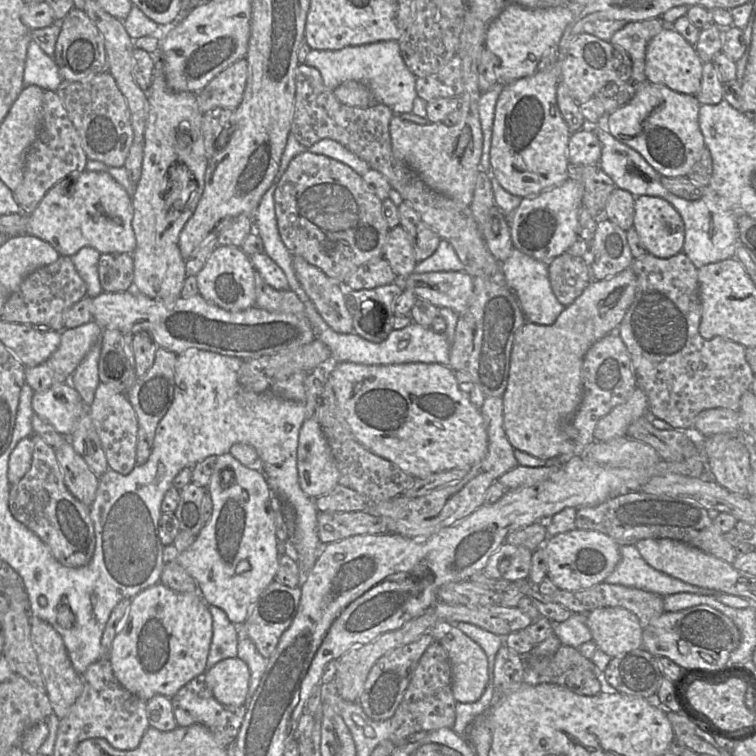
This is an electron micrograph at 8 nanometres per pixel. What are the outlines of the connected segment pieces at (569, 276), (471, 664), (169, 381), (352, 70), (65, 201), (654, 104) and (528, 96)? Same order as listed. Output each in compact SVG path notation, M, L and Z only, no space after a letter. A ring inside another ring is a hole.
M565 252L547 265L552 291L567 307L579 297L592 280L587 259Z
M439 620L430 630L433 639L446 650L452 670L452 692L455 700L472 703L479 700L488 683L488 660L483 649L459 630L455 624Z
M159 347L156 350L153 366L143 377L137 379L134 386L126 394L127 399L135 410L138 420L138 439L136 447L137 465L142 465L147 462L153 449L157 426L172 403L177 356L178 355L174 352Z
M390 40L361 46L348 46L336 51L311 49L304 63L316 68L321 74L324 85L332 91L346 81L356 81L369 89L375 103L386 105L394 115L412 111L413 101L417 97L416 77L405 65L398 41Z
M82 171L71 173L57 182L27 216L26 233L50 243L61 256L73 256L82 247L92 247L101 254L130 253L136 248L132 228L133 205L129 193L107 172Z
M646 81L625 105L607 113L603 126L618 141L637 151L660 176L687 176L705 147L699 128L700 103L693 95Z
M536 71L532 76L504 83L495 106L490 148L491 174L507 192L521 198L535 196L562 184L572 175L567 149L571 132L556 102L557 85L561 80L556 73Z

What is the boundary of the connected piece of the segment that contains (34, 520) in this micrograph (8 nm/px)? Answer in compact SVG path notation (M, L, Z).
M33 433L31 440L34 445L31 467L18 483L10 487L10 512L17 521L24 524L46 544L59 563L72 568L85 566L91 561L96 545L94 526L90 517L90 506L79 501L67 489L55 449L37 434Z

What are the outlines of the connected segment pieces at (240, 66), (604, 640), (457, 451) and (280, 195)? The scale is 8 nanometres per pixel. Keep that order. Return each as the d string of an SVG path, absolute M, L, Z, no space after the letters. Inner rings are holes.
M239 59L215 76L197 93L199 110L205 114L215 108L235 110L243 99L247 82L247 61Z
M601 607L587 613L586 624L597 648L617 657L642 647L638 617L622 607Z
M328 362L329 377L339 413L353 437L371 453L395 464L415 479L452 469L473 467L487 453L488 437L484 419L460 391L449 366L438 363L363 365Z
M309 151L296 155L279 181L274 202L279 234L289 252L303 257L341 284L361 265L383 256L390 229L383 215L382 201L366 189L360 175L339 161Z

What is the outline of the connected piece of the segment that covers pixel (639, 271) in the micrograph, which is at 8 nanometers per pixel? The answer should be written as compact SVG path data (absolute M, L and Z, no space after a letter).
M683 252L670 258L645 253L634 258L630 268L636 275L637 289L633 303L617 328L617 334L630 354L636 386L646 395L648 413L664 420L674 429L693 430L693 420L703 410L738 410L742 395L750 390L755 374L746 361L744 346L721 336L706 340L699 334L702 306L695 265Z

